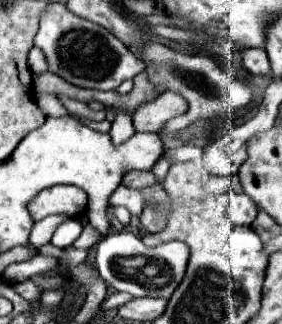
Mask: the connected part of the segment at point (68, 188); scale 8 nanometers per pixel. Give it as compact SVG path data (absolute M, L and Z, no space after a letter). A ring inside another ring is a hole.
M54 185L50 189L40 191L34 201L30 203L28 211L34 223L42 221L48 215L64 213L64 215L78 215L82 217L86 211L88 195L74 185Z

